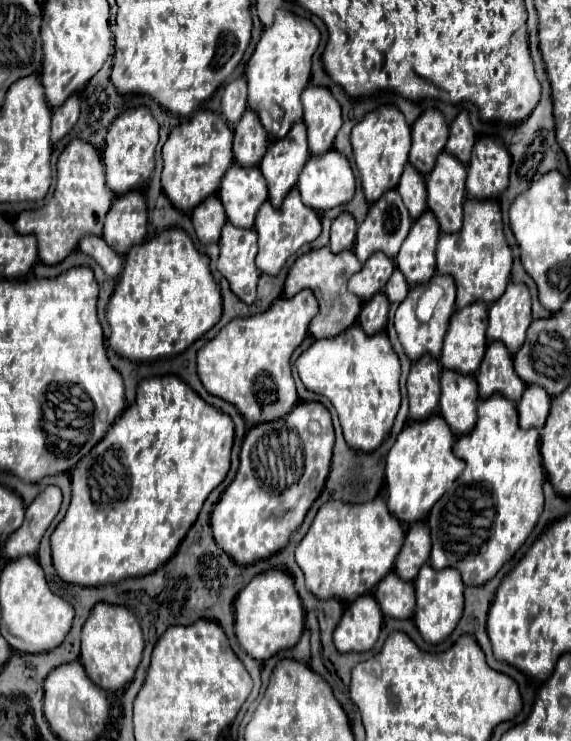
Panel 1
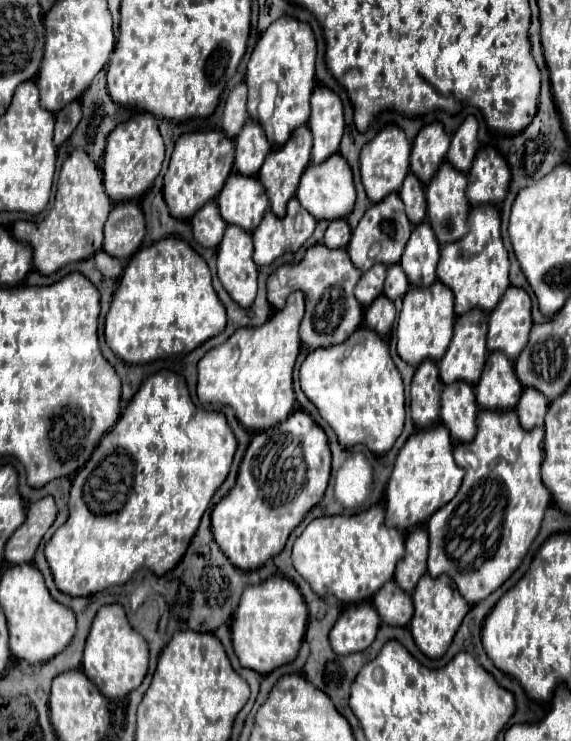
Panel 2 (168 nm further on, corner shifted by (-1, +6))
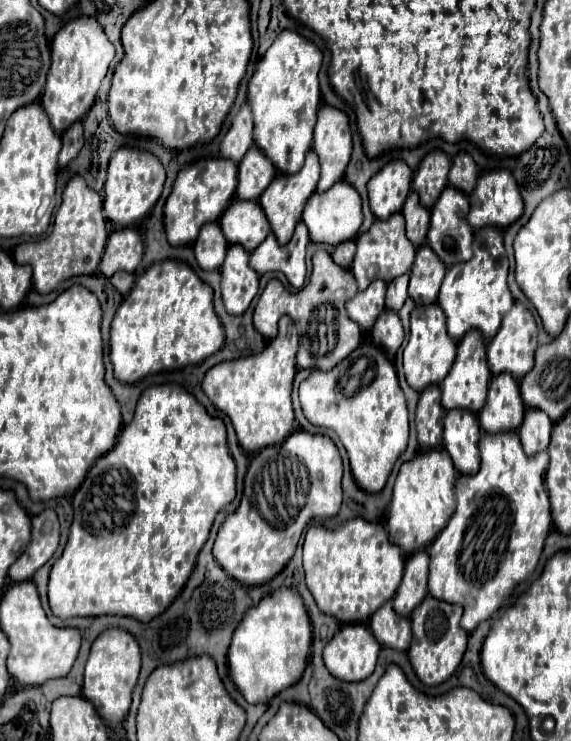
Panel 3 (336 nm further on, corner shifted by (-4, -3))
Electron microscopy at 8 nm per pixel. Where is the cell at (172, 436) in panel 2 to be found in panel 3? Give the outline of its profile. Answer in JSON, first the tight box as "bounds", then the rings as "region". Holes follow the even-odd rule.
{"bounds":[49,383,235,621],"region":[[[163,383],[163,385],[151,385],[147,387],[139,401],[137,401],[137,409],[135,409],[135,417],[129,425],[123,427],[117,445],[105,453],[103,457],[97,459],[97,463],[91,467],[91,471],[87,473],[85,481],[81,483],[81,487],[75,491],[73,495],[73,509],[75,509],[75,517],[73,517],[73,525],[69,531],[69,539],[67,545],[63,549],[63,555],[53,563],[51,567],[51,575],[49,575],[49,605],[51,611],[61,617],[61,619],[69,619],[69,617],[97,617],[97,615],[129,615],[135,617],[139,621],[151,621],[155,615],[163,613],[171,601],[177,597],[179,589],[187,583],[197,553],[201,551],[201,547],[205,545],[211,525],[215,521],[215,515],[233,501],[235,497],[235,461],[229,453],[229,445],[227,445],[227,429],[225,423],[217,417],[211,417],[205,407],[181,385],[175,383]]]}

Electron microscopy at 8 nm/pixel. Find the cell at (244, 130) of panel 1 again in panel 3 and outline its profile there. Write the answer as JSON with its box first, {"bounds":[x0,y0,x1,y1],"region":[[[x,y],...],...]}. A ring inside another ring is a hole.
{"bounds":[237,145,275,201],"region":[[[253,145],[239,163],[237,197],[257,201],[259,195],[265,191],[265,187],[273,181],[273,177],[275,177],[273,163],[267,159],[267,155],[263,155],[263,151],[259,151],[259,147]]]}

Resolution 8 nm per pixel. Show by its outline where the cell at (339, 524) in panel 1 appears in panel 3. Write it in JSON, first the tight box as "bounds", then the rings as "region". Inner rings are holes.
{"bounds":[303,519,405,623],"region":[[[351,519],[341,529],[331,531],[311,527],[303,543],[305,583],[319,611],[335,615],[341,623],[369,619],[383,603],[391,601],[401,585],[405,555],[387,539],[381,523]]]}

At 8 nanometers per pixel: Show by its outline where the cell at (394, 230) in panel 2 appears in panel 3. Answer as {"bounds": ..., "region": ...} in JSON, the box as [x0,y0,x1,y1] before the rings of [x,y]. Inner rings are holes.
{"bounds":[351,213,415,291],"region":[[[393,213],[389,219],[375,219],[371,229],[357,237],[357,253],[351,265],[353,277],[357,279],[359,291],[363,291],[371,281],[383,279],[385,283],[395,277],[409,273],[415,259],[415,245],[405,235],[405,219],[401,213]]]}

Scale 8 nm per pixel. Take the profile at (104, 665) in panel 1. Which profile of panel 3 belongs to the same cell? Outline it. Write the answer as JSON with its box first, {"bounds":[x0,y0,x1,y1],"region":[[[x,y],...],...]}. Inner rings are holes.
{"bounds":[83,627,141,723],"region":[[[111,627],[105,629],[91,647],[87,665],[85,665],[85,681],[83,681],[83,697],[89,699],[99,715],[107,723],[119,723],[129,711],[131,705],[131,695],[137,685],[141,671],[141,651],[137,639],[121,627]]]}

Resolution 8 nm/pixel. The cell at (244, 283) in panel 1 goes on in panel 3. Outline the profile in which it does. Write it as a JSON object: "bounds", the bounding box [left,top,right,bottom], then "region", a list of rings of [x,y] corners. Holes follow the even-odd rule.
{"bounds":[219,245,259,315],"region":[[[229,245],[225,263],[221,265],[219,271],[221,271],[221,295],[223,295],[223,305],[225,305],[227,313],[243,315],[249,309],[249,305],[259,289],[259,275],[249,265],[249,253],[241,245]]]}

